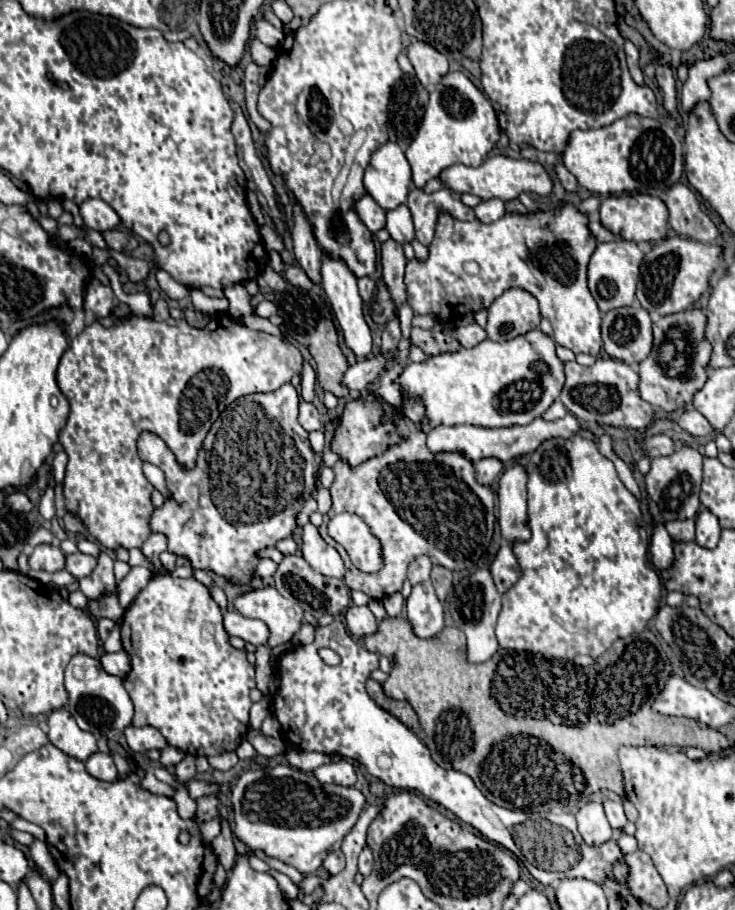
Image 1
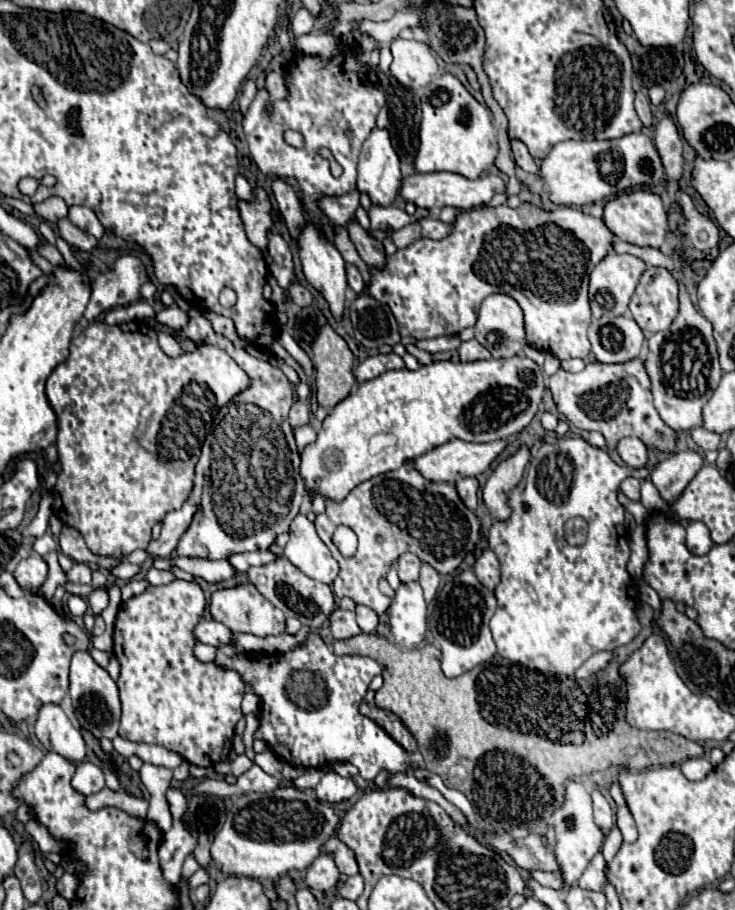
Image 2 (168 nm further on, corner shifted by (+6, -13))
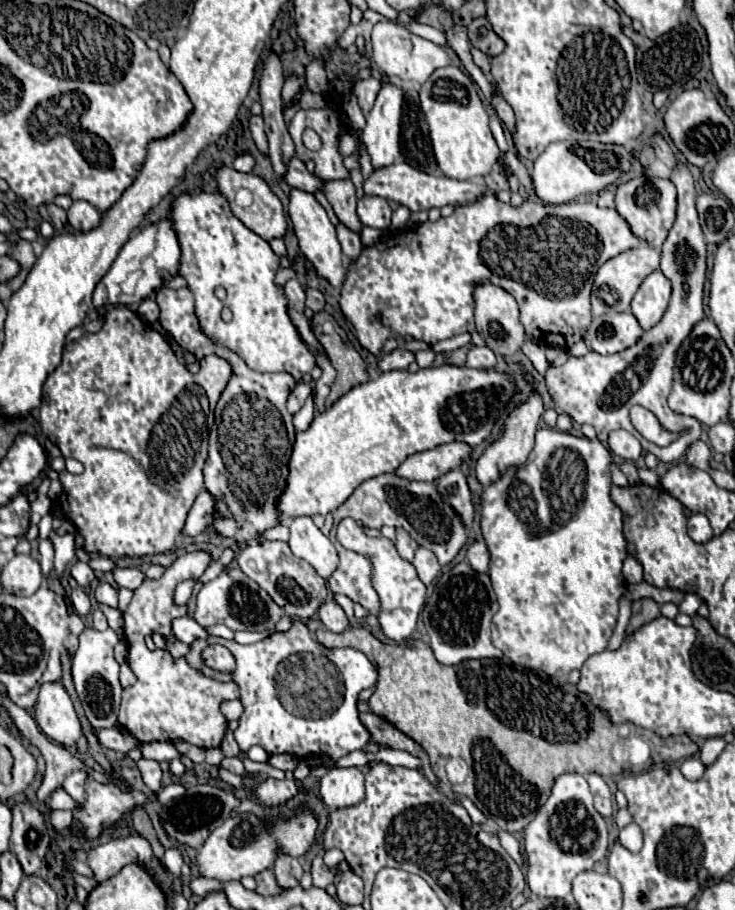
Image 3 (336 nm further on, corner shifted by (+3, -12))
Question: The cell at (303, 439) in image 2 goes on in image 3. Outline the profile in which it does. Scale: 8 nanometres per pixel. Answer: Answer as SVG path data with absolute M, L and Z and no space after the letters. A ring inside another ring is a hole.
M312 395L307 398L307 402L305 402L305 406L293 416L293 424L295 424L295 430L297 432L305 432L309 426L311 426L311 422L314 419L315 412L315 404Z

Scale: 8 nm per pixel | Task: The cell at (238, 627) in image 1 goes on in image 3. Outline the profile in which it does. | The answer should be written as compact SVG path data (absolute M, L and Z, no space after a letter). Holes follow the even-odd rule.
M183 616L183 618L177 618L173 620L173 632L175 632L175 638L181 640L181 642L195 642L199 638L207 640L211 634L199 624L199 622L193 622L191 616Z

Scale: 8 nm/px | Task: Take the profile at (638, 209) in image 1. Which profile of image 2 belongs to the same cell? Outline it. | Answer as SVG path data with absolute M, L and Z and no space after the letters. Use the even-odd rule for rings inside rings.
M638 189L638 191L630 191L630 193L622 193L614 197L612 201L604 205L604 221L618 239L640 245L640 247L658 249L666 239L666 229L668 229L666 207L662 203L662 197L650 191Z

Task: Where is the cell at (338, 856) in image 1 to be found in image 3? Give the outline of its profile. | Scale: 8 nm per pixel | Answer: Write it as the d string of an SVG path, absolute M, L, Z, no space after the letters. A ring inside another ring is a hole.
M317 858L313 860L313 868L311 868L311 876L313 876L313 886L317 888L327 888L329 884L333 884L335 876L329 868L323 868L323 862Z

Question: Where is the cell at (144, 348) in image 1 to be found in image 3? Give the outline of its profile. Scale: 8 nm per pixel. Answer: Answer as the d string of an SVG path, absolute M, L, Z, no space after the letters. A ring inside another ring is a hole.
M115 306L105 314L105 326L97 332L97 334L83 334L79 340L67 342L63 348L63 364L59 364L55 368L55 372L49 374L47 378L47 394L45 394L45 386L43 386L43 406L41 406L41 430L47 434L47 438L59 446L63 458L75 458L83 464L83 474L69 474L67 470L59 472L59 480L63 486L63 492L67 496L69 502L69 520L75 524L75 528L79 530L79 534L83 536L83 550L89 554L99 554L99 556L109 556L109 558L137 558L137 556L153 556L153 554L163 554L169 552L175 546L175 540L181 534L181 528L185 524L187 512L191 508L193 498L203 490L203 464L207 460L207 438L209 438L209 428L213 426L213 410L215 404L221 396L221 392L225 390L229 378L233 376L233 366L229 366L229 362L225 358L219 358L214 354L205 356L199 360L199 372L191 374L183 364L179 364L175 360L175 354L169 346L169 342L153 328L149 328L145 322L141 322L141 318L131 312L127 306Z

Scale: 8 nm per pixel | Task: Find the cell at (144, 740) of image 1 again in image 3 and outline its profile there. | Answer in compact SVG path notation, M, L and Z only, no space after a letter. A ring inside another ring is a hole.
M149 742L143 744L143 758L147 760L157 760L157 762L171 762L175 758L179 758L179 750L171 744L171 742Z

